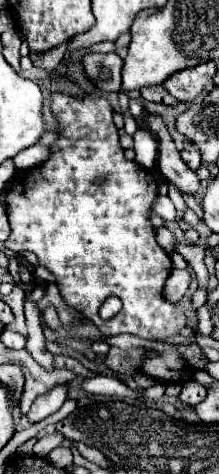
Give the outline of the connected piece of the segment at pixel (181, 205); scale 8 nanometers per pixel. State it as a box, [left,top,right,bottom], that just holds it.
[169,184,186,221]

